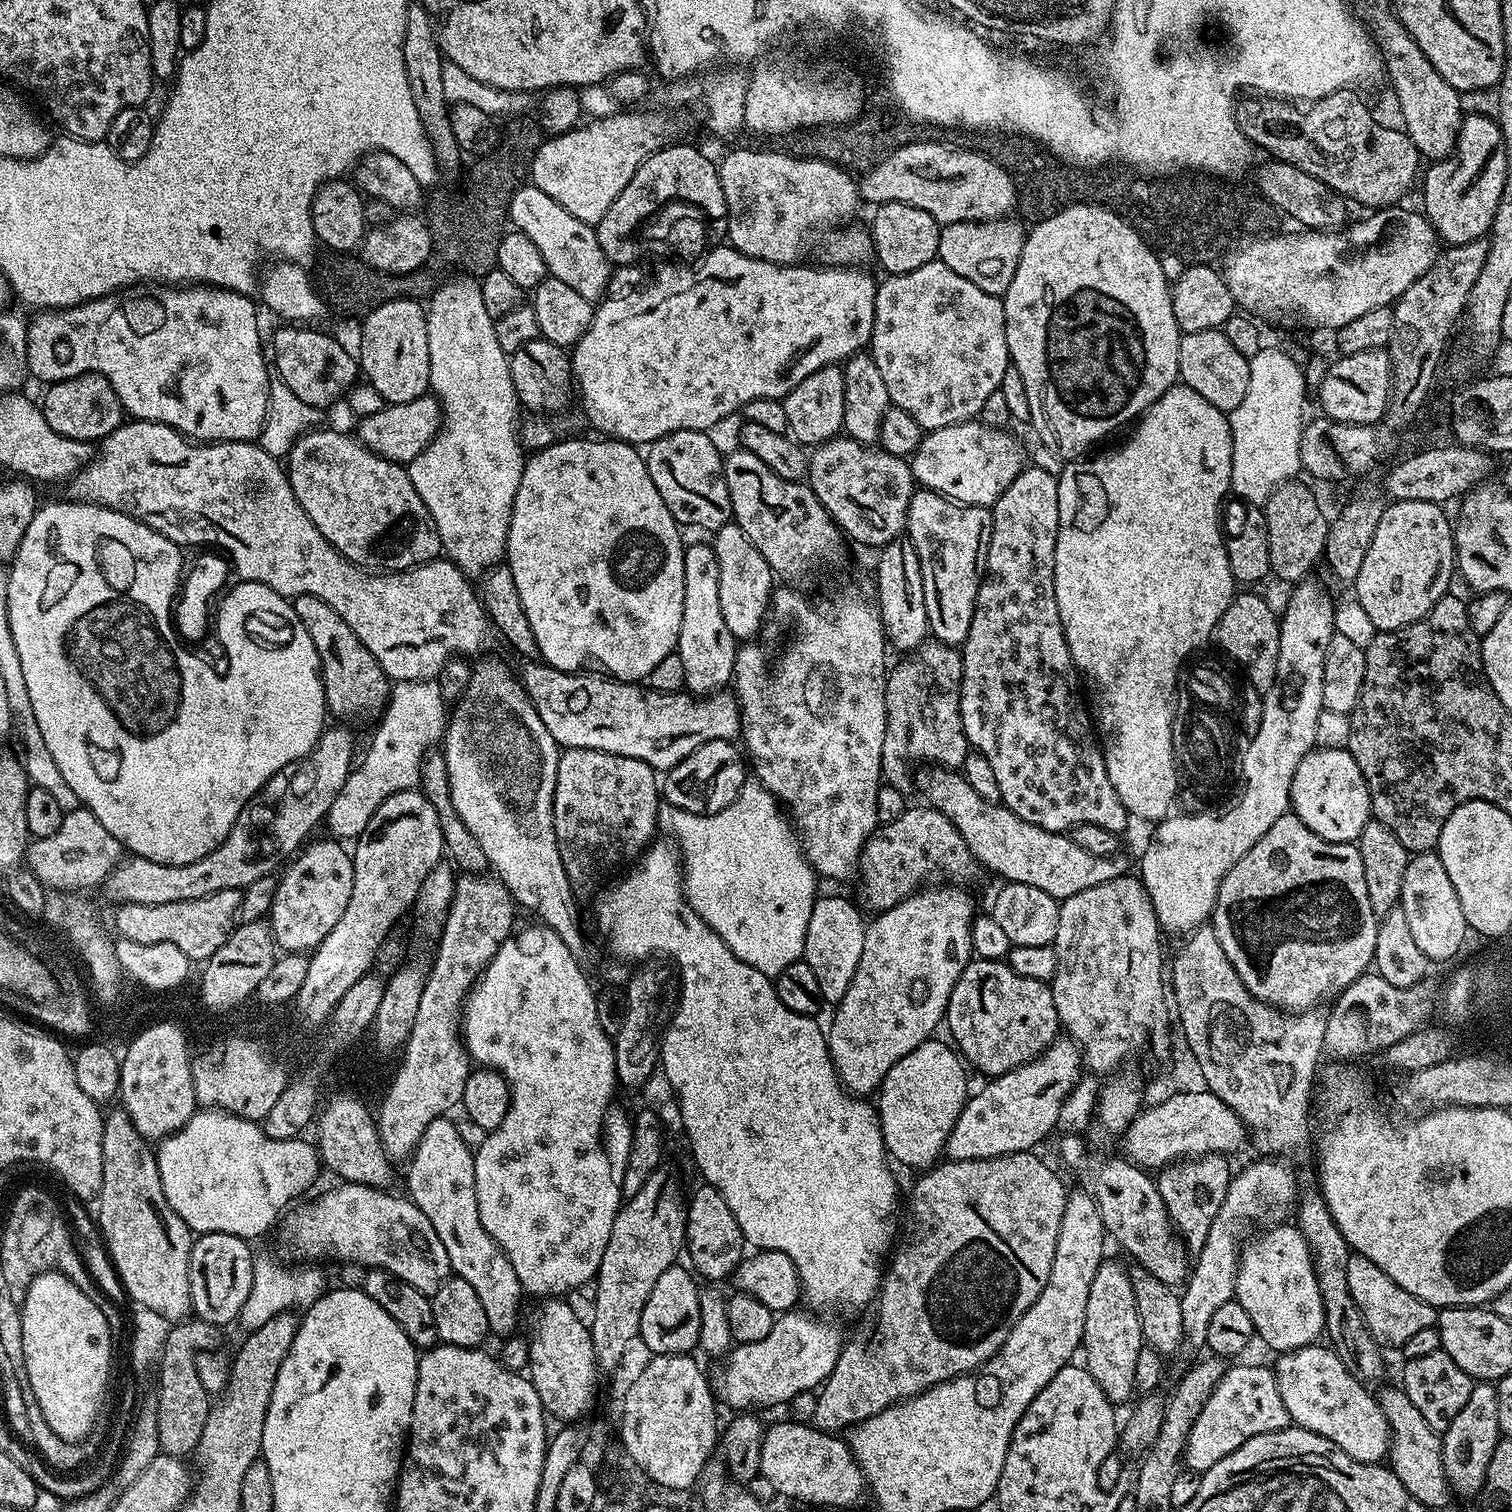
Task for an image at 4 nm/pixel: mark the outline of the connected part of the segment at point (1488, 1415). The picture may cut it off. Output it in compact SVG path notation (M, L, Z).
M1476 1382L1470 1390L1470 1398L1466 1406L1458 1413L1454 1422L1442 1433L1440 1449L1442 1450L1442 1466L1444 1477L1457 1497L1479 1497L1484 1487L1486 1466L1490 1466L1490 1454L1494 1454L1494 1446L1502 1439L1498 1426L1498 1394L1495 1383Z

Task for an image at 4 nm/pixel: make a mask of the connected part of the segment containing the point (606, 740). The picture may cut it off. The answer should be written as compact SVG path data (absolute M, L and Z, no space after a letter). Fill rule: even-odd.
M543 662L525 664L528 665L518 672L518 679L528 697L532 699L534 710L538 710L538 718L542 718L546 730L550 730L550 734L561 749L602 750L626 758L638 758L654 770L667 770L682 762L682 758L686 758L706 742L735 741L740 736L740 703L736 701L731 691L721 690L713 692L710 696L697 698L684 690L653 692L651 688L641 686L639 683L614 680L603 674L563 672Z

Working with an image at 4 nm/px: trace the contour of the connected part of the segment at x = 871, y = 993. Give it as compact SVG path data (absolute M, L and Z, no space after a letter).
M944 886L948 888L932 888L921 890L914 896L908 896L902 902L898 902L893 908L887 908L884 912L879 913L875 917L876 920L867 925L865 934L865 942L862 947L862 956L858 961L858 970L854 970L854 978L850 982L850 986L846 990L846 994L841 998L840 1003L835 1005L834 1012L836 1017L832 1020L832 1025L827 1025L826 1035L828 1037L828 1053L832 1059L832 1065L836 1068L836 1073L840 1079L840 1083L852 1093L853 1096L868 1098L879 1089L880 1083L886 1078L886 1074L890 1074L892 1067L902 1058L906 1058L906 1054L910 1054L910 1050L914 1050L918 1046L922 1046L922 1042L933 1039L936 1027L941 1027L942 1021L945 1019L948 1011L948 1003L950 1002L950 994L954 990L954 986L958 982L958 978L962 974L962 970L966 970L969 960L973 959L972 950L972 922L977 915L978 909L972 901L972 896L967 892L964 886Z

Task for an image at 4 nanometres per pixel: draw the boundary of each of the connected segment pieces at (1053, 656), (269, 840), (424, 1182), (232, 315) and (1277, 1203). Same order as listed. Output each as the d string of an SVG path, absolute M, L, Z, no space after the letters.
M1025 467L1018 474L1018 478L1014 478L1014 482L1010 482L1010 486L1002 494L1002 498L998 498L998 502L992 505L990 511L992 533L990 534L988 566L983 580L980 581L974 622L970 622L970 634L964 639L962 645L962 686L960 687L962 730L966 734L969 745L984 756L986 762L990 762L990 766L994 770L994 778L998 782L1002 804L1018 818L1052 832L1067 833L1078 826L1089 824L1090 826L1102 826L1102 830L1124 834L1128 823L1130 823L1130 817L1126 806L1122 806L1122 798L1118 798L1114 786L1110 786L1110 774L1106 774L1104 749L1094 731L1094 720L1090 715L1085 693L1082 691L1082 677L1075 662L1072 661L1070 646L1066 642L1066 634L1060 621L1058 602L1054 594L1054 550L1058 538L1058 479L1041 468Z
M329 727L321 732L315 748L295 765L294 771L296 773L289 778L288 785L285 786L284 793L280 796L280 805L277 806L272 821L261 826L260 836L254 837L248 844L248 828L244 825L244 822L237 822L230 830L227 838L217 848L210 850L210 854L198 858L198 862L163 864L162 862L150 862L146 858L133 855L121 859L118 867L108 875L106 881L108 896L113 900L113 905L145 904L146 906L162 906L166 902L190 902L194 898L206 898L210 894L218 894L218 890L243 890L249 888L254 882L258 882L258 878L272 876L285 861L295 857L301 845L313 835L311 832L319 824L321 827L325 823L330 806L334 806L334 798L338 798L338 790L342 790L342 786L346 786L346 778L352 773L354 767L352 755L356 752L356 740L352 737L351 730L348 729L351 727L340 727L344 728Z
M448 1118L430 1122L407 1165L406 1192L418 1210L426 1214L426 1218L437 1231L438 1238L442 1240L443 1246L446 1246L451 1271L470 1282L470 1287L477 1292L478 1299L482 1301L482 1310L486 1313L489 1333L496 1335L497 1332L500 1338L507 1338L517 1331L522 1289L518 1274L514 1274L514 1266L510 1266L508 1256L497 1246L494 1238L486 1234L486 1226L482 1226L482 1218L478 1218L475 1161L473 1149L468 1149L463 1134Z
M133 286L127 290L111 292L108 296L100 296L96 300L87 300L85 304L76 304L73 308L37 311L36 317L31 317L28 326L27 355L30 359L26 364L27 371L31 375L33 372L38 379L44 380L45 385L57 384L87 372L105 376L110 382L110 386L114 386L114 394L118 394L124 411L129 417L159 424L169 424L174 431L182 433L193 442L259 441L260 431L266 422L270 403L268 390L270 364L266 359L265 345L264 348L260 345L260 324L256 321L256 308L252 305L253 297L242 292L232 292L229 288L213 288L211 286L164 286L159 289L160 300L156 296L140 296L140 292L139 287Z
M1256 1158L1253 1164L1237 1171L1232 1177L1226 1198L1210 1222L1210 1234L1202 1250L1195 1253L1190 1275L1180 1292L1184 1344L1201 1348L1206 1345L1212 1315L1236 1294L1236 1271L1240 1265L1240 1249L1247 1228L1267 1230L1283 1224L1296 1211L1298 1183L1296 1172L1284 1158Z

